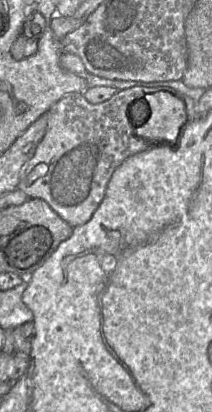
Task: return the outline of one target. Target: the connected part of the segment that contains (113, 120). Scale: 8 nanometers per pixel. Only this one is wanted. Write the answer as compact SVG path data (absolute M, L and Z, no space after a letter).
M131 87L124 90L118 90L117 93L110 99L99 103L92 104L86 100L83 93L76 92L70 93L56 103L54 103L48 110L48 122L46 132L36 147L36 150L24 167L22 174L17 185L17 189L23 191L29 198L38 198L45 201L51 209L56 212L64 221L66 221L72 227L82 225L86 223L92 217L94 211L97 209L101 201L103 200L108 182L115 171L115 169L122 164L122 162L128 157L137 153L146 151L152 146L171 147L176 144L179 138L179 132L181 135L186 127L186 123L192 121L195 116L195 101L186 95L183 95L174 89L161 87L161 88L146 88L146 87Z

